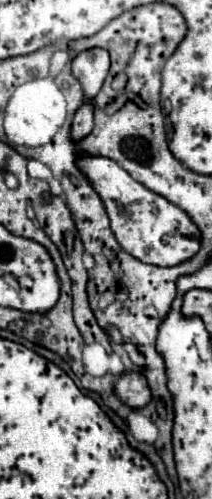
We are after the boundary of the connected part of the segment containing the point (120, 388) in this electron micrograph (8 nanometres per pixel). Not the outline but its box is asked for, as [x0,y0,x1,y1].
[115,372,151,410]

